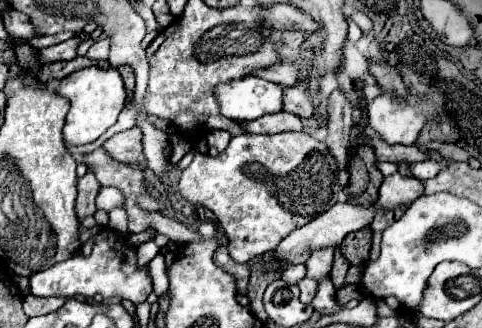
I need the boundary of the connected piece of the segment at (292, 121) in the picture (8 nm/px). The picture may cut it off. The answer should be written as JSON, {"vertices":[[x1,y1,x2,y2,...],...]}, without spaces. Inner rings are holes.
{"vertices":[[274,112,274,114,262,116,256,120,248,120,248,122,238,120,236,124,240,124,240,128,250,134,278,134,284,130,302,130,304,128,304,122,298,116,288,114,288,112]]}

